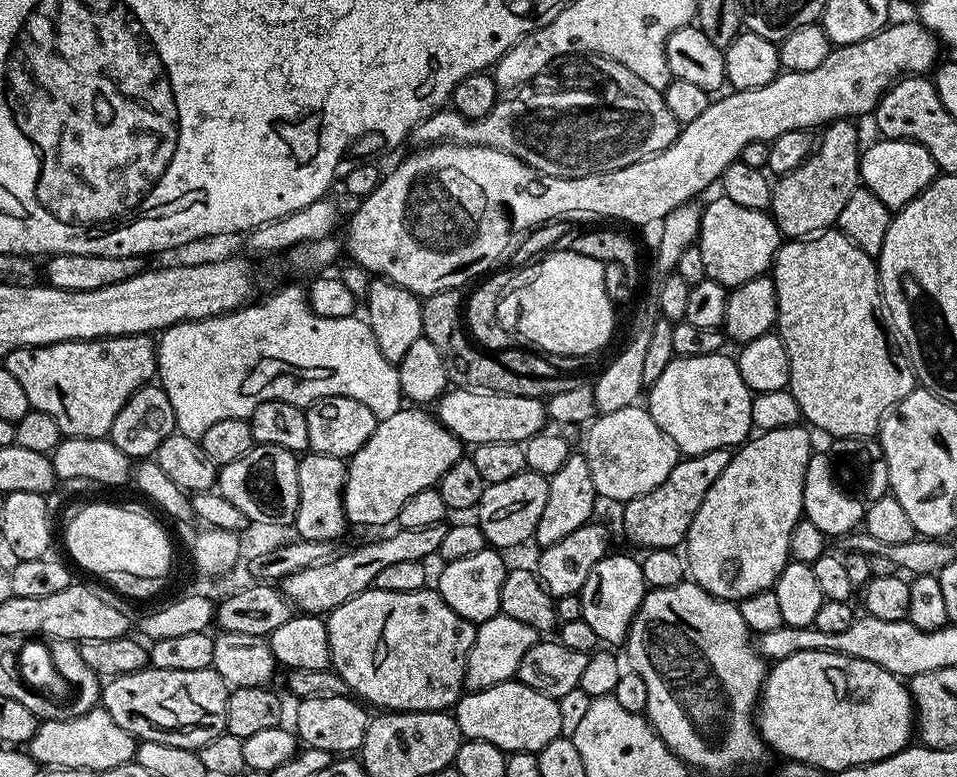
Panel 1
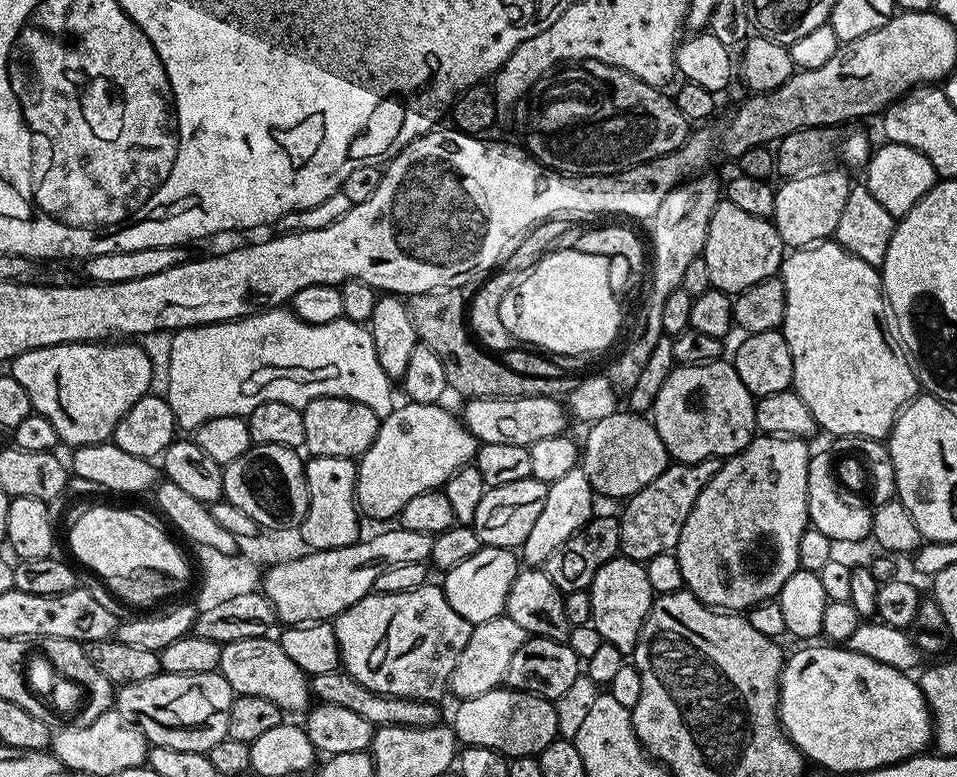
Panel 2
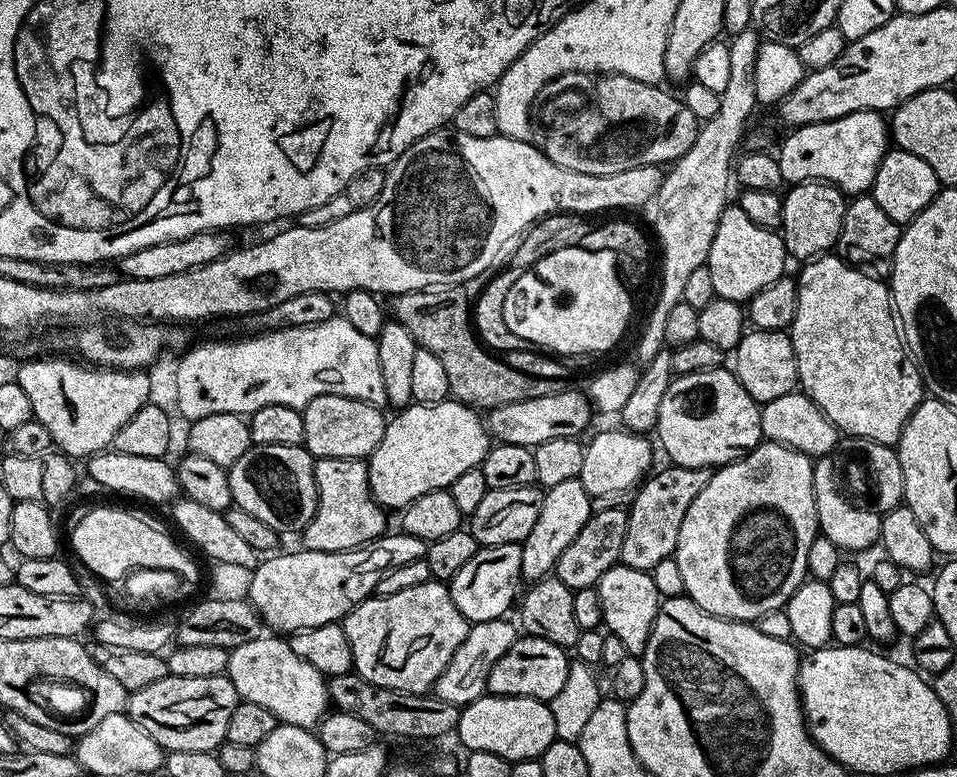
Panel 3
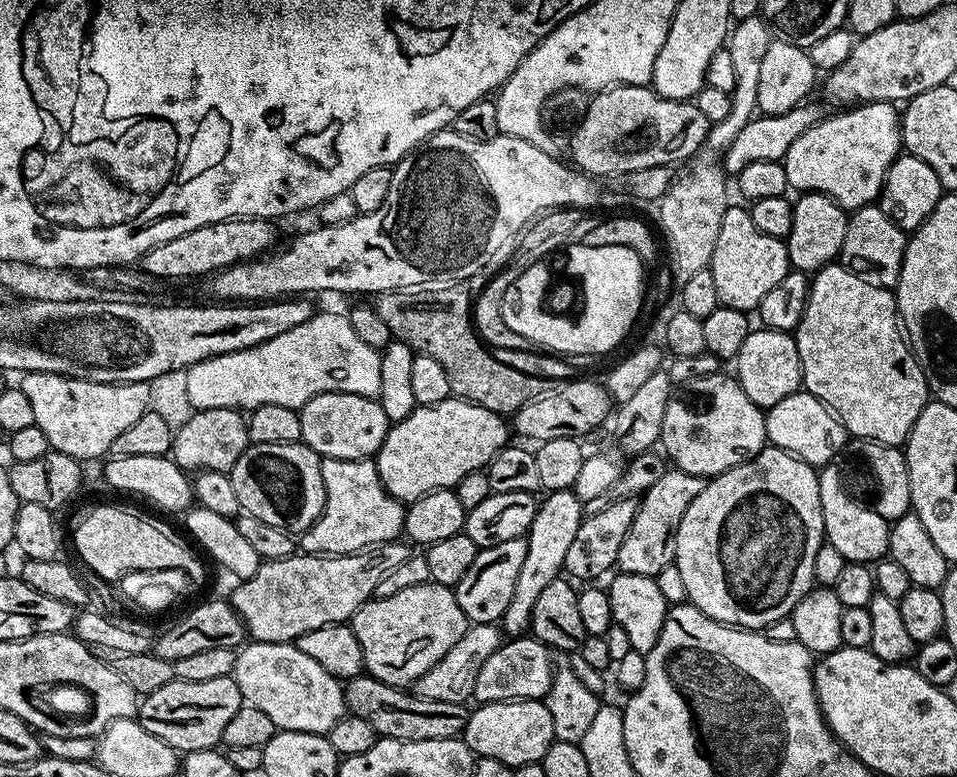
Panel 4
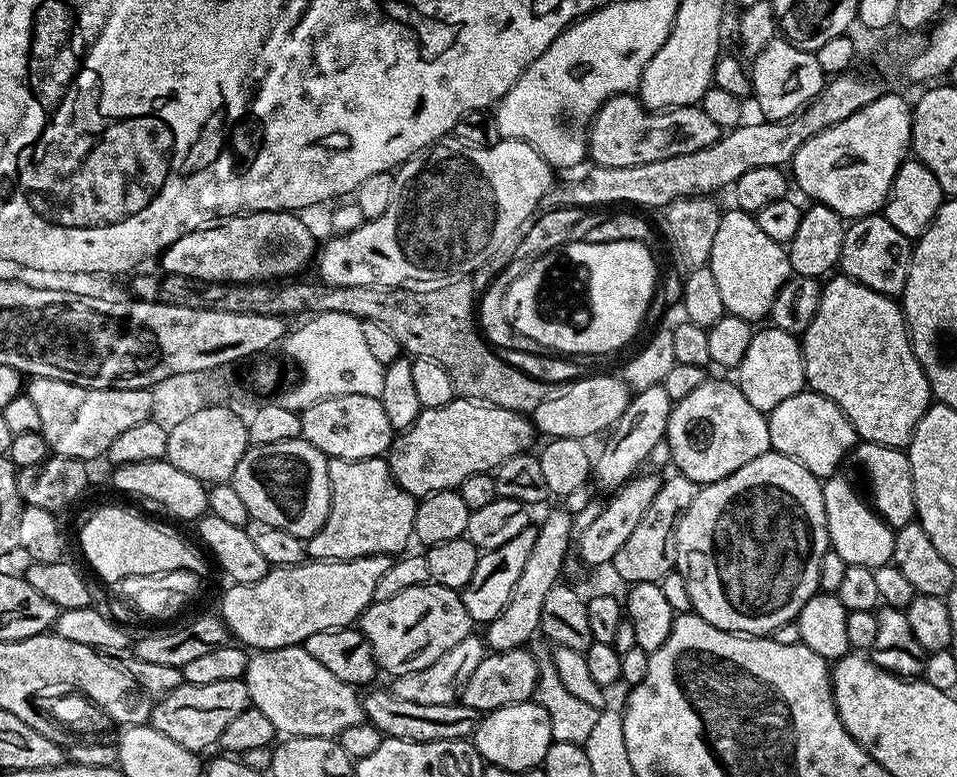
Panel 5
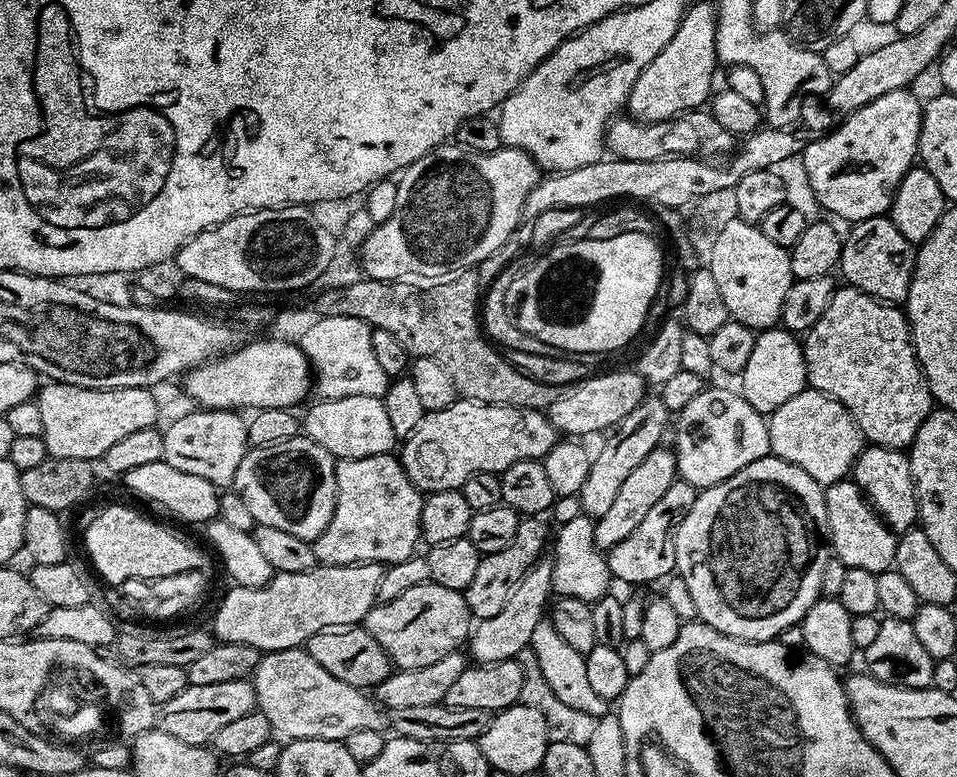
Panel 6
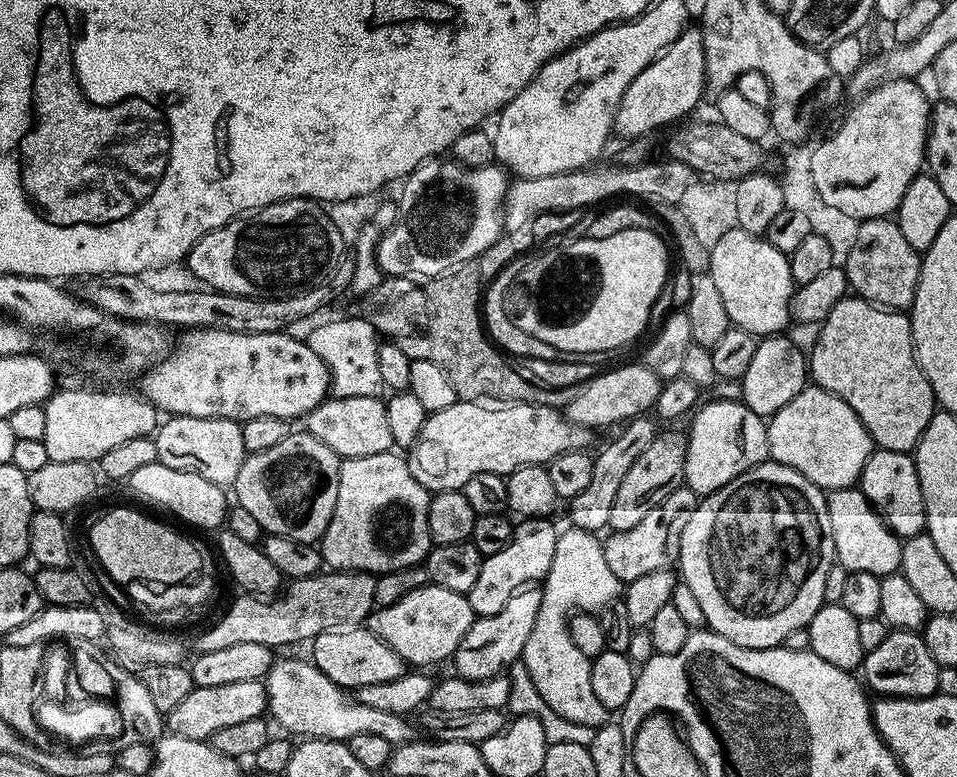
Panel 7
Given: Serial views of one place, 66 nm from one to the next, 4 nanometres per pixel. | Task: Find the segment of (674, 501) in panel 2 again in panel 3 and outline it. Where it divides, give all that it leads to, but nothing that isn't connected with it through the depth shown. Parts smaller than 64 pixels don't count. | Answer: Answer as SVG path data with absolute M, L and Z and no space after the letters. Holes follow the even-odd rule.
M677 464L667 466L659 472L653 471L635 489L636 497L632 505L627 505L628 521L626 522L626 538L622 541L620 563L634 566L634 570L651 572L662 558L676 555L678 546L678 530L682 530L682 522L686 519L686 510L690 510L690 502L698 498L702 486L710 482L713 469L683 468Z

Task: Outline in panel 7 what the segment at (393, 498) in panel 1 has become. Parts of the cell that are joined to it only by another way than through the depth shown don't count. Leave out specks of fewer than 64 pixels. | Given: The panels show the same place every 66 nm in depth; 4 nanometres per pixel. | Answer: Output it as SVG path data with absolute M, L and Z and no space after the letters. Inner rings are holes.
M457 399L454 406L446 406L446 410L438 410L426 418L422 426L422 434L407 449L406 459L410 466L410 474L414 474L417 482L430 494L438 492L459 492L474 474L498 474L507 477L509 472L522 466L535 464L547 465L554 458L567 452L579 452L587 449L594 436L593 429L578 426L561 409L542 406L541 404L501 403L489 406L475 400Z

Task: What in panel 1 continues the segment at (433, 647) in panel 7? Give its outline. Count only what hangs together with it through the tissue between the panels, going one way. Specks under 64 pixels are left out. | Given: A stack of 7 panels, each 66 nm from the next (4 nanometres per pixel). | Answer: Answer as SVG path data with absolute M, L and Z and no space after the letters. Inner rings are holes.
M371 587L327 613L330 667L365 705L397 712L443 712L465 691L464 671L477 625L450 610L439 591L430 589L391 592Z

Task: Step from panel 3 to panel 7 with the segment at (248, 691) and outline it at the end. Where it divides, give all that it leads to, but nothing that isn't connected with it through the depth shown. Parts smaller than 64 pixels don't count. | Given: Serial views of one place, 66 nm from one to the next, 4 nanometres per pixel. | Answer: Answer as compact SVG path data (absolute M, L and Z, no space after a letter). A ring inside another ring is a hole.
M277 659L264 680L264 692L268 696L267 711L271 719L281 724L296 738L316 737L324 740L348 741L354 734L379 734L392 745L409 744L414 740L414 724L408 716L390 714L390 710L374 710L361 700L353 698L339 688L316 665L304 660Z

